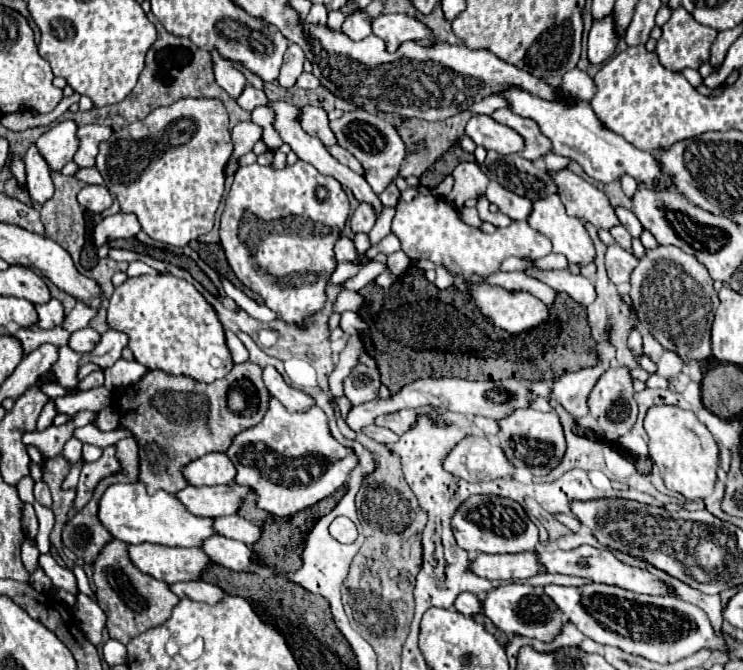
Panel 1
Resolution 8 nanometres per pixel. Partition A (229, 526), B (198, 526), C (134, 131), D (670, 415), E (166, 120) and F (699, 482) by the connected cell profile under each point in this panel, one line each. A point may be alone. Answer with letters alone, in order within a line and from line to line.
A
B
C E
D F

